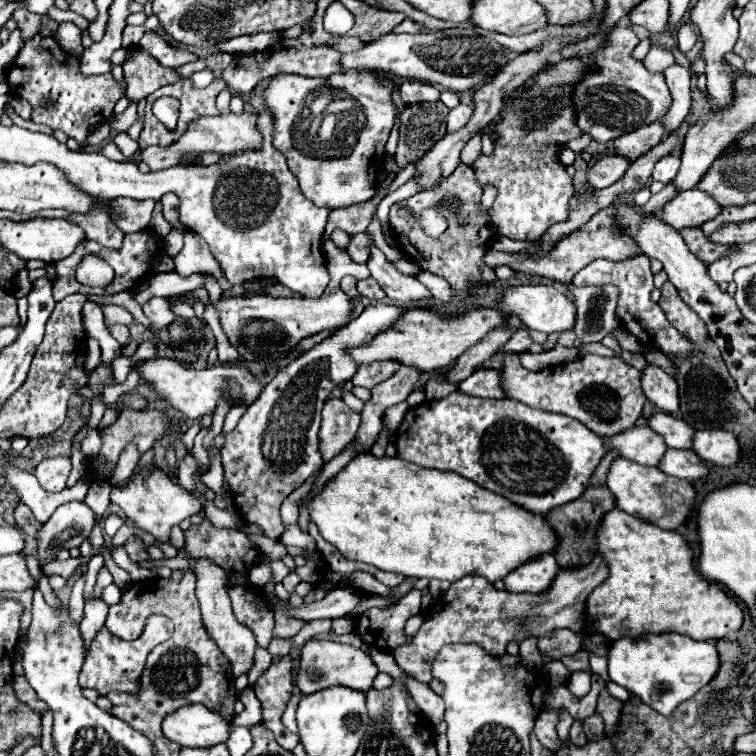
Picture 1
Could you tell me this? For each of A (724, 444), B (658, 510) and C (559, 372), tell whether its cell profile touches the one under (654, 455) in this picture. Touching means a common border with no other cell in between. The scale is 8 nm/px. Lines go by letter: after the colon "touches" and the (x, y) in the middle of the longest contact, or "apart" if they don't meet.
A: apart
B: touches (637, 462)
C: touches (621, 431)

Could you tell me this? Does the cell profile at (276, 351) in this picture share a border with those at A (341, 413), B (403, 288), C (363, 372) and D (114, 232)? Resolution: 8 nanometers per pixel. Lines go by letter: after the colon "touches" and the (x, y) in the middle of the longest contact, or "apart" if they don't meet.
A: apart
B: touches (368, 269)
C: apart
D: apart

